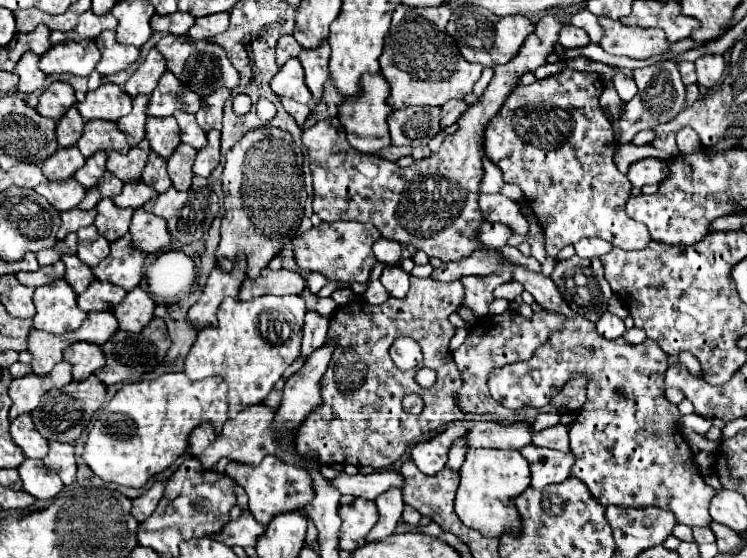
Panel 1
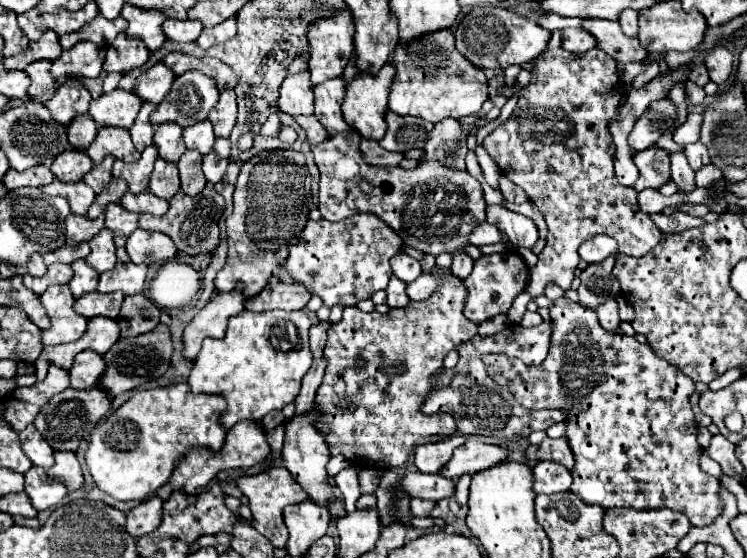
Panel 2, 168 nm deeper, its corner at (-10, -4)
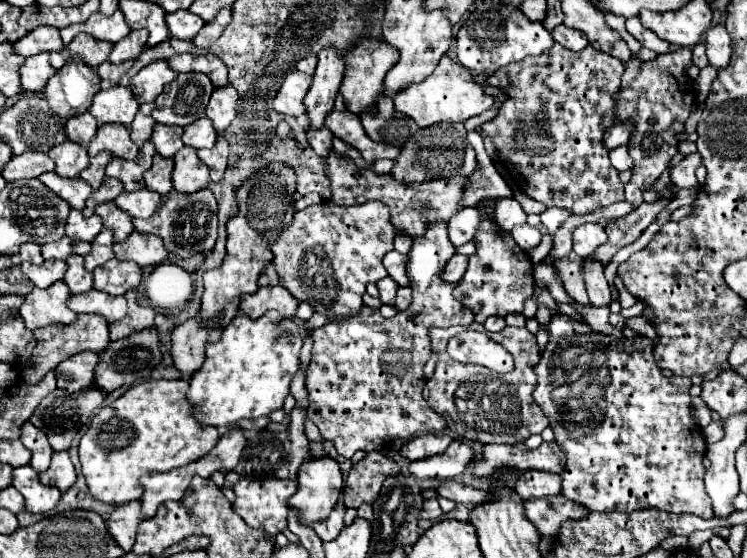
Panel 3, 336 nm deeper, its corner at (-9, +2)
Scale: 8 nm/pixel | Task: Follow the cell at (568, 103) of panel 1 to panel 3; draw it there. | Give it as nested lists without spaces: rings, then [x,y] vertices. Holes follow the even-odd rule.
[[[555,43],[547,53],[527,57],[515,65],[507,65],[507,69],[495,71],[487,79],[487,85],[505,91],[507,101],[499,109],[497,117],[483,123],[481,129],[493,139],[501,163],[509,167],[517,183],[525,187],[521,189],[523,193],[547,207],[563,207],[573,211],[575,215],[585,215],[599,207],[625,199],[623,183],[619,181],[617,171],[611,167],[609,151],[603,145],[603,135],[613,125],[613,95],[621,85],[623,71],[625,65],[619,59],[607,53],[599,53],[591,45],[587,45],[579,53],[573,53],[569,49],[563,49],[563,45]]]

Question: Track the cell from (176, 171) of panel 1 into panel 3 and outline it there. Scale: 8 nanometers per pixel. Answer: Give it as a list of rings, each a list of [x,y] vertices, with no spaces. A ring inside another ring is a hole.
[[[181,147],[179,153],[173,157],[175,167],[171,173],[171,185],[177,193],[195,193],[209,183],[209,169],[199,161],[193,147]]]

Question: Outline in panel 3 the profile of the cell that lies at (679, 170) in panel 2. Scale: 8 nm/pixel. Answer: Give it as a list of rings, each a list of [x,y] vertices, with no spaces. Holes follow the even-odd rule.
[[[661,201],[659,205],[649,205],[649,203],[641,203],[633,213],[629,213],[627,217],[619,217],[619,219],[613,219],[611,225],[605,225],[605,231],[609,235],[609,241],[605,241],[597,251],[595,255],[599,257],[599,261],[603,265],[607,265],[611,261],[611,257],[615,257],[615,253],[633,243],[649,225],[651,221],[657,217],[657,213],[667,207],[665,201]]]

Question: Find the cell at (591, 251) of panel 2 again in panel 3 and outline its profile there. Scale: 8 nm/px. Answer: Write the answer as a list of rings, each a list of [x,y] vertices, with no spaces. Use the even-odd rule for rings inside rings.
[[[585,223],[573,231],[573,251],[579,257],[591,255],[605,241],[607,241],[607,233],[599,223]]]

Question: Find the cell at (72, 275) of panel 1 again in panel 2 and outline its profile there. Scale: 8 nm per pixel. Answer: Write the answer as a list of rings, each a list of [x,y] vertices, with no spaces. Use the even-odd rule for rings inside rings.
[[[78,259],[78,261],[72,263],[72,269],[74,269],[74,277],[72,277],[72,281],[68,285],[70,285],[72,295],[76,299],[80,299],[84,293],[96,291],[100,275],[98,275],[98,271],[94,267],[90,267],[84,259]]]

